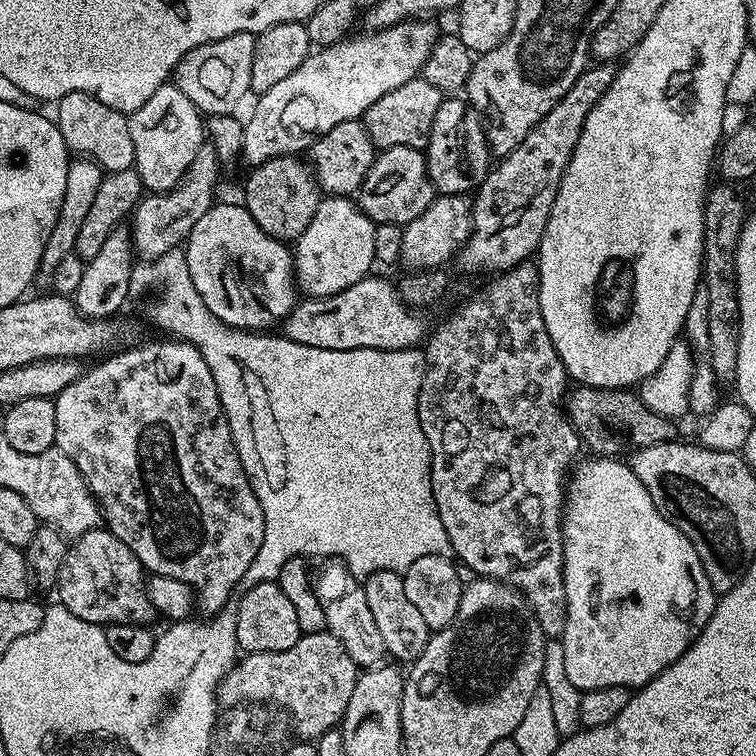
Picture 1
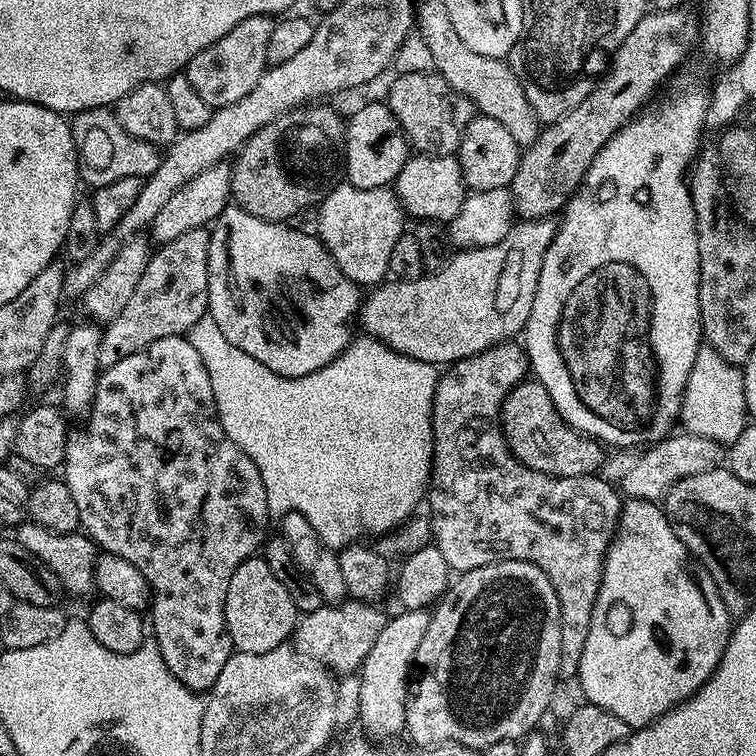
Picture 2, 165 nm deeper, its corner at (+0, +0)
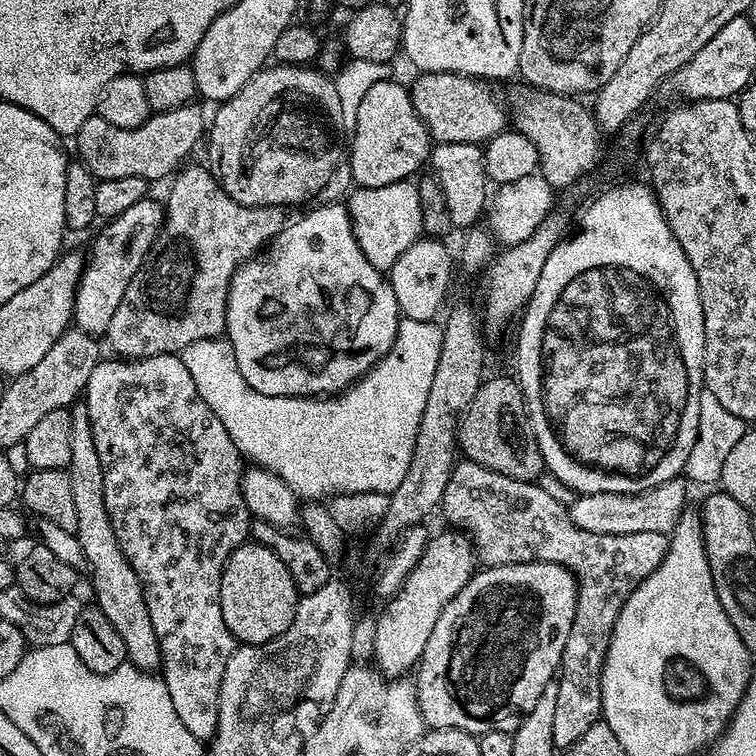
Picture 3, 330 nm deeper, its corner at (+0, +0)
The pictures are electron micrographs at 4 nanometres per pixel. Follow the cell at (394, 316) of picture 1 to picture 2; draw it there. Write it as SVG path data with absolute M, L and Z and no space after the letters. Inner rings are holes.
M545 218L543 220L520 220L513 223L511 230L502 238L502 242L494 242L494 246L482 246L481 248L466 248L457 251L451 257L448 264L442 266L436 271L429 271L427 274L419 276L417 280L398 280L393 279L392 284L389 282L381 283L373 287L372 292L363 297L360 310L358 313L358 324L364 327L363 331L371 336L373 340L381 340L388 348L393 348L398 354L414 358L418 362L435 364L437 366L447 366L455 364L462 358L470 358L482 350L491 348L494 344L502 344L519 337L524 331L526 322L530 318L530 310L534 306L534 294L538 290L538 278L542 274L542 262L546 258L546 250L550 250L550 242L556 236L558 224L555 219Z

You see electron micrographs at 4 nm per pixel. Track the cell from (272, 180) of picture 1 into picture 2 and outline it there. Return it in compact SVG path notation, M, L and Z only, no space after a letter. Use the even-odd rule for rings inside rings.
M312 102L282 114L244 141L231 161L235 207L263 220L288 222L307 208L315 209L326 190L336 187L342 176L346 120L324 104Z

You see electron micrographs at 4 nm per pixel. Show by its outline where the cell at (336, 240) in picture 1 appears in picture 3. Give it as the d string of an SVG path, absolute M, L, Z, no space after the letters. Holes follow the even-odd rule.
M411 179L399 180L390 186L353 187L346 197L346 207L348 216L352 219L354 238L362 254L366 254L366 262L370 262L370 266L374 266L382 273L387 273L394 266L394 262L398 262L398 258L402 258L402 254L410 250L414 241L421 239L423 233L422 209L416 184Z

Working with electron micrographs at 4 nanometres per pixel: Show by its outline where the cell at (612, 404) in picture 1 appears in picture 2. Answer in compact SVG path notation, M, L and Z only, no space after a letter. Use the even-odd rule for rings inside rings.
M525 378L504 400L504 405L500 408L500 426L504 429L504 440L508 443L508 448L518 457L530 470L538 470L542 474L551 476L590 476L599 473L606 457L605 445L593 436L587 436L584 432L579 432L577 428L572 428L560 417L558 410L546 386L542 386L535 378Z

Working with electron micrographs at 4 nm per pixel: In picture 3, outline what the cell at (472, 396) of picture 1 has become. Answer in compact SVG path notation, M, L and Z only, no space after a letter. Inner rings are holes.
M461 459L452 470L452 477L440 499L440 508L451 527L463 530L472 542L476 559L481 565L497 568L503 564L557 564L568 568L576 577L576 609L574 626L570 626L570 638L566 638L566 650L562 650L558 679L558 699L554 710L554 746L558 750L569 748L578 738L601 719L602 716L602 666L606 650L610 646L610 634L618 614L630 598L630 594L666 558L669 533L646 530L646 534L594 534L582 530L572 520L566 504L552 498L539 483L515 480L494 470Z

